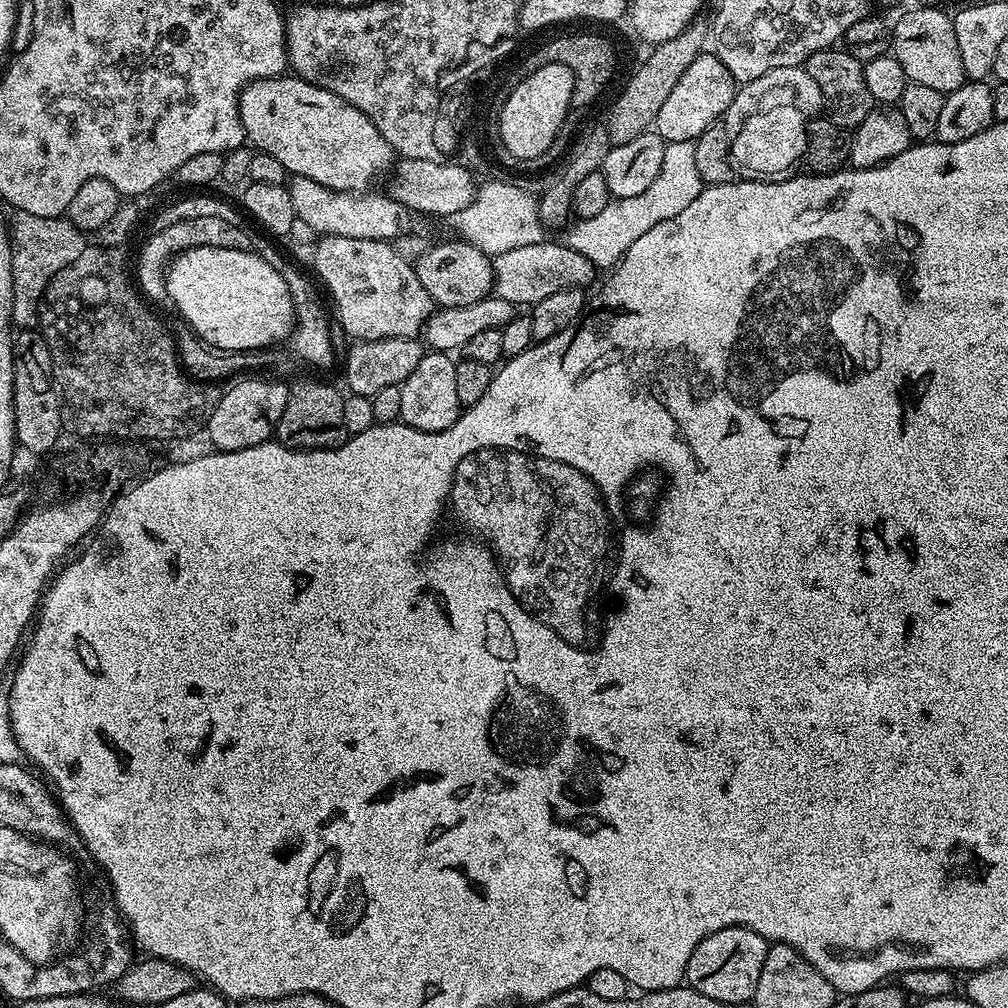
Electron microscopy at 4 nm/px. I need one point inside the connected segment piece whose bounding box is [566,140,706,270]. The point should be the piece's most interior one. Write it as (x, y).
(604, 238)

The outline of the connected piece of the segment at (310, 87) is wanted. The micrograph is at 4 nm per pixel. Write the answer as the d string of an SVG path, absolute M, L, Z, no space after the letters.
M295 74L269 76L267 80L252 80L240 92L240 121L245 137L259 151L270 154L282 162L285 173L310 178L336 192L364 194L369 191L368 176L372 176L384 164L384 155L390 149L378 134L374 122L354 106L350 106L338 94L301 80Z

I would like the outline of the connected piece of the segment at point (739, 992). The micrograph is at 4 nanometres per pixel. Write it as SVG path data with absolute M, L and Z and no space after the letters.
M723 928L710 934L690 954L686 984L700 994L722 1003L746 1003L753 999L758 978L770 947L769 941L749 928Z

